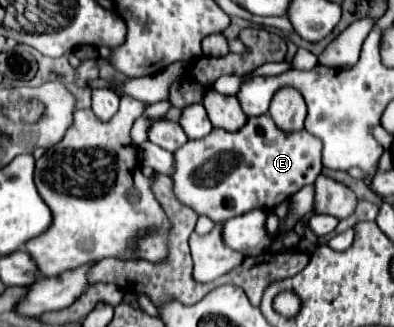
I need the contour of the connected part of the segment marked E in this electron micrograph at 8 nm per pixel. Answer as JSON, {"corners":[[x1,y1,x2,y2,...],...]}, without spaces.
{"corners":[[261,114,259,118,247,118,247,126,237,132,227,130,211,130,207,138,201,140,189,140,179,150,173,152,175,158,175,174,171,174,173,180,173,194,195,210,197,214,209,216,213,222,225,222,233,216,245,214,255,208,275,208,283,200,291,198,295,192,299,192,303,186,313,184,315,178,321,174,321,142,319,138,307,134,307,130,299,130,295,134,287,134,285,130,279,130,275,122,271,122,269,114]]}

